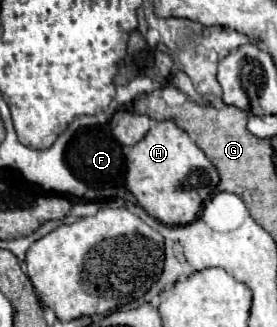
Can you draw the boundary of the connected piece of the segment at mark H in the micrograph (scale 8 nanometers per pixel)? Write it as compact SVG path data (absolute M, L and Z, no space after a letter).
M172 120L156 122L128 154L128 190L150 216L168 226L194 222L198 218L202 202L214 192L218 182L220 178L216 166Z

